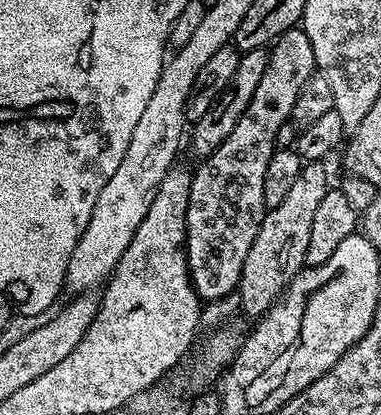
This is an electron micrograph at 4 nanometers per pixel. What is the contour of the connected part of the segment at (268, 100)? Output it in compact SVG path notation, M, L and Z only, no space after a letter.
M300 26L289 28L278 36L268 53L267 70L263 70L263 79L259 81L259 86L255 86L255 94L243 118L235 122L235 130L231 130L222 144L210 156L204 157L193 172L191 202L187 202L185 257L189 263L189 280L205 302L230 295L240 285L243 258L247 258L247 250L251 250L251 242L255 242L255 234L259 234L259 226L267 211L263 198L263 174L267 174L267 162L271 162L271 154L276 149L275 134L279 126L291 120L299 90L303 90L317 68L311 38L307 38L304 28Z

